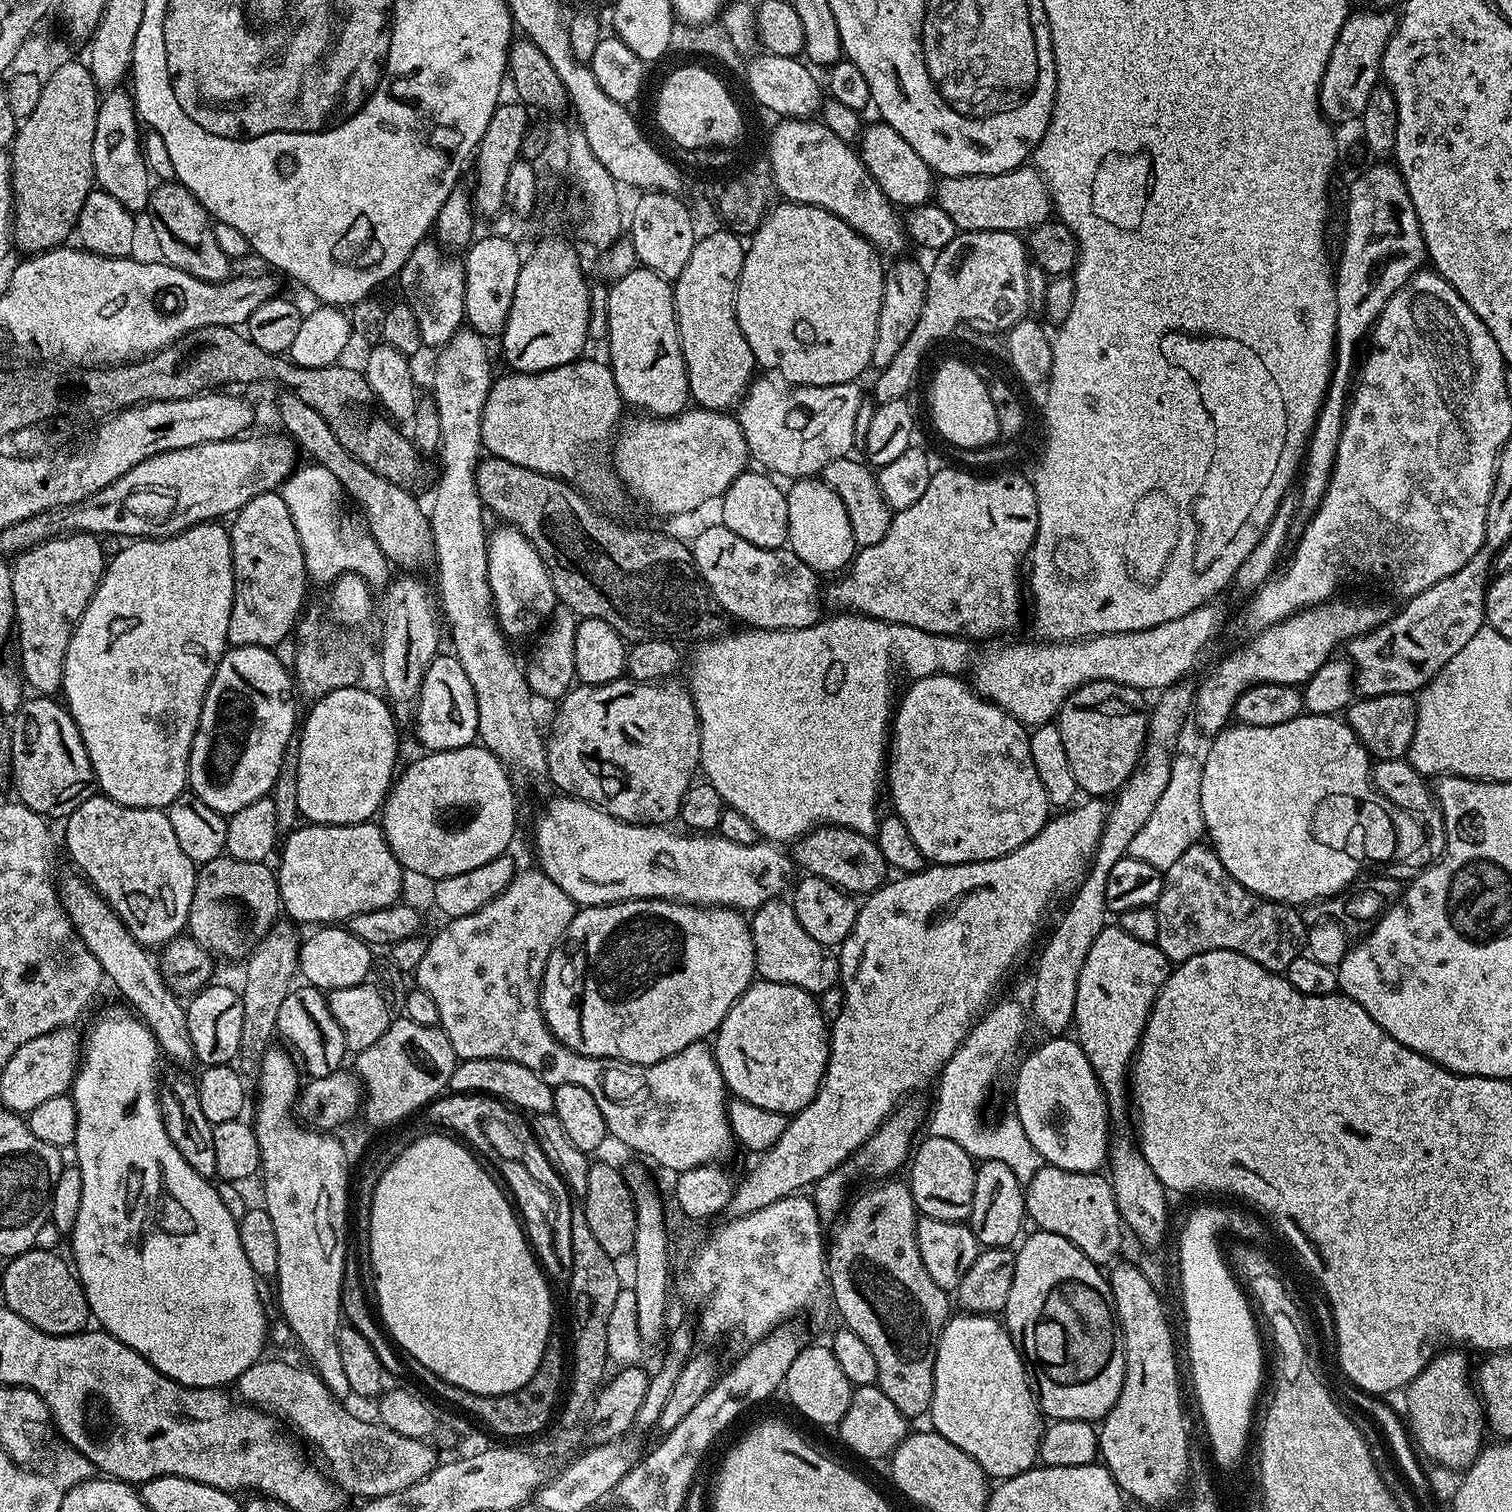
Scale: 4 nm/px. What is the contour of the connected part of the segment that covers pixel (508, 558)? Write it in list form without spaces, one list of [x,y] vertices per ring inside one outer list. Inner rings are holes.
[[[500,526],[500,528],[488,541],[488,581],[492,591],[492,606],[496,614],[496,622],[500,625],[500,631],[505,637],[528,636],[540,632],[549,620],[550,615],[558,603],[556,591],[552,585],[552,579],[548,573],[548,567],[542,562],[538,550],[516,528]]]

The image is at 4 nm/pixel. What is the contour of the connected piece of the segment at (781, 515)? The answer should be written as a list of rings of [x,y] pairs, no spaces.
[[[745,470],[730,482],[729,488],[718,500],[719,523],[734,530],[738,538],[754,542],[754,546],[783,548],[788,542],[788,497],[785,489],[780,489],[771,475],[760,470],[755,471]]]

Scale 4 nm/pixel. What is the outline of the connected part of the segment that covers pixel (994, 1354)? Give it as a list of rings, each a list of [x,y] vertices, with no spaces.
[[[992,1314],[953,1315],[945,1324],[934,1366],[934,1390],[932,1391],[931,1427],[946,1442],[954,1442],[993,1481],[1009,1480],[1034,1467],[1038,1460],[1042,1413],[1036,1403],[1030,1381],[1025,1375],[1024,1357],[1013,1342],[1003,1323]]]

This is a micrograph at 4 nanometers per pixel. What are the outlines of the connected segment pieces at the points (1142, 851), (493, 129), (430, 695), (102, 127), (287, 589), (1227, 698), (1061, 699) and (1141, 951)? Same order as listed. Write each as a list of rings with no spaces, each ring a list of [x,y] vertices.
[[[1178,754],[1173,757],[1170,780],[1162,792],[1162,797],[1151,811],[1150,818],[1131,839],[1128,855],[1165,872],[1192,844],[1203,837],[1205,831],[1201,808],[1202,768],[1203,761],[1198,756]]]
[[[501,102],[497,104],[494,114],[490,118],[490,123],[486,126],[486,134],[482,134],[480,145],[477,146],[474,153],[474,165],[476,164],[474,208],[481,217],[483,217],[482,215],[492,216],[499,208],[505,207],[506,174],[524,148],[524,139],[530,127],[529,109],[523,103],[515,103]]]
[[[438,654],[430,662],[414,705],[416,736],[428,752],[464,748],[478,736],[478,702],[474,698],[474,686],[470,686],[470,678],[466,678],[466,670],[462,670],[462,662],[458,662],[456,655],[444,655]]]
[[[124,90],[105,91],[100,102],[98,126],[94,126],[94,180],[99,191],[118,198],[128,212],[137,214],[148,206],[148,164],[140,149],[142,124],[136,114],[136,102],[127,91],[120,91]]]
[[[279,491],[258,494],[258,498],[250,498],[246,506],[235,513],[230,524],[232,537],[232,565],[234,566],[234,606],[230,610],[229,645],[258,646],[275,649],[284,639],[293,635],[302,613],[305,611],[304,595],[310,589],[306,562],[302,554],[302,542],[298,538],[298,530],[294,530],[294,518],[290,518],[290,510],[286,510],[286,502]]]
[[[1333,598],[1327,604],[1317,604],[1314,608],[1303,608],[1300,612],[1295,612],[1290,618],[1278,622],[1269,628],[1259,629],[1256,636],[1249,644],[1241,646],[1237,652],[1229,654],[1225,660],[1220,660],[1216,664],[1216,669],[1204,680],[1204,685],[1196,688],[1196,698],[1194,701],[1194,724],[1204,732],[1215,734],[1223,732],[1226,725],[1233,719],[1236,711],[1234,698],[1239,698],[1247,688],[1252,688],[1256,684],[1290,684],[1293,686],[1303,686],[1308,679],[1317,672],[1326,661],[1333,659],[1336,647],[1347,645],[1348,641],[1355,636],[1361,636],[1367,632],[1373,632],[1378,626],[1382,626],[1392,617],[1393,605],[1388,604],[1359,604],[1356,600],[1340,600]]]
[[[1209,602],[1198,606],[1190,614],[1182,614],[1182,618],[1174,618],[1170,622],[1162,622],[1158,626],[1150,626],[1137,632],[1115,632],[1101,636],[1089,636],[1086,640],[1069,640],[1067,642],[1035,642],[1036,644],[1008,644],[1005,648],[996,648],[988,652],[976,664],[976,677],[970,683],[979,696],[992,704],[1006,710],[1014,719],[1025,726],[1035,726],[1055,721],[1060,714],[1060,707],[1074,690],[1083,684],[1095,680],[1109,680],[1125,684],[1131,688],[1163,690],[1177,681],[1191,677],[1200,655],[1208,648],[1208,643],[1220,632],[1224,624],[1224,612]]]
[[[1105,926],[1098,934],[1098,938],[1094,938],[1094,946],[1090,946],[1090,954],[1086,954],[1086,962],[1082,966],[1082,970],[1078,974],[1078,994],[1074,1002],[1074,1039],[1079,1044],[1081,1050],[1086,1054],[1086,1058],[1090,1062],[1090,1066],[1094,1070],[1096,1080],[1100,1083],[1100,1091],[1103,1092],[1106,1101],[1107,1111],[1110,1113],[1113,1121],[1120,1120],[1124,1116],[1124,1104],[1126,1108],[1126,1097],[1130,1092],[1130,1069],[1132,1061],[1136,1054],[1136,1047],[1140,1045],[1140,1039],[1144,1033],[1144,1027],[1148,1021],[1148,1015],[1152,1013],[1154,1002],[1158,998],[1158,994],[1162,990],[1164,983],[1168,981],[1170,971],[1170,961],[1160,953],[1160,949],[1155,944],[1147,944],[1146,942],[1138,942],[1138,938],[1130,938],[1130,934],[1126,934],[1126,930],[1122,930],[1119,926]]]

